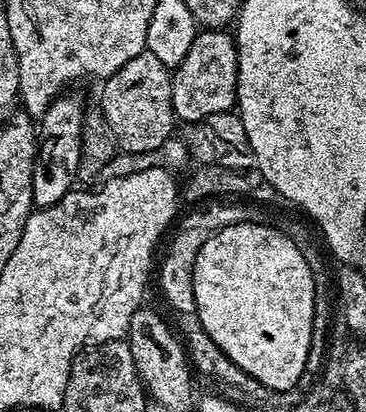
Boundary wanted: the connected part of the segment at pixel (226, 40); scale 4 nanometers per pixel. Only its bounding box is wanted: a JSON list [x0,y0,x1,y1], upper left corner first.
[172,30,238,121]

